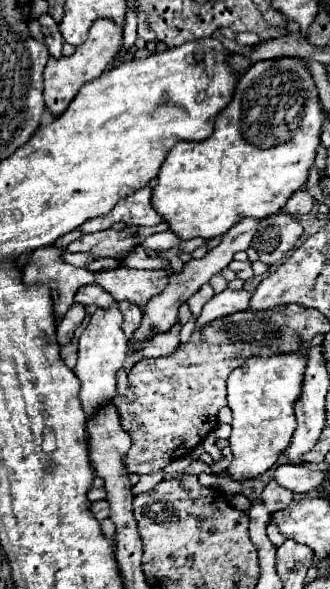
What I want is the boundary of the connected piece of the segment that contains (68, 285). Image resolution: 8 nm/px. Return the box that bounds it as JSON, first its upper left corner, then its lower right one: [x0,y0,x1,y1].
[24,247,94,321]

